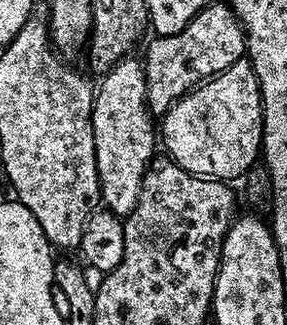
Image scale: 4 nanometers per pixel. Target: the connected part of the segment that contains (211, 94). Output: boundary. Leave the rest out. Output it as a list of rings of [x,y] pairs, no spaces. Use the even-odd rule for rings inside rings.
[[[247,57],[187,92],[160,120],[160,138],[169,159],[194,176],[223,182],[241,179],[257,163],[262,134],[262,93]]]

